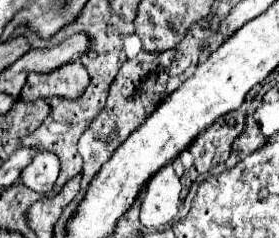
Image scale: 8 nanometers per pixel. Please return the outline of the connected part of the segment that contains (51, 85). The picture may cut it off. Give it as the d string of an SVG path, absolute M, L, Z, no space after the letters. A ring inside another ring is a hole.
M73 61L69 65L63 65L55 73L49 75L37 75L31 73L27 77L27 83L21 91L21 101L35 101L35 99L49 99L49 97L59 97L59 99L79 99L83 91L89 85L89 73L81 65L81 61Z

